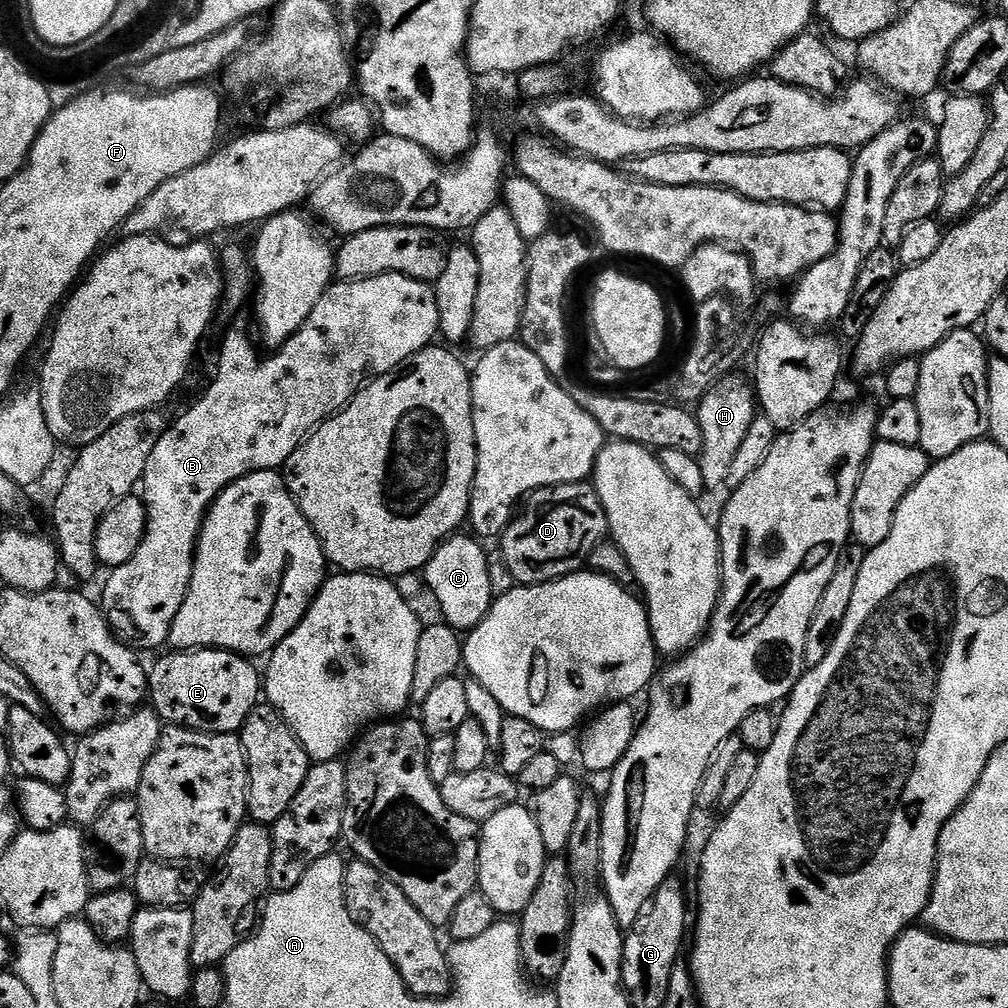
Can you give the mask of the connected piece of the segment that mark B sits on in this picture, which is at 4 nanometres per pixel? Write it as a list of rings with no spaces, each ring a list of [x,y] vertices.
[[[391,272],[385,276],[375,276],[365,280],[345,280],[333,283],[322,294],[318,306],[306,318],[306,322],[294,333],[287,342],[280,348],[271,353],[269,360],[260,361],[260,356],[256,353],[256,348],[252,345],[252,340],[248,337],[248,332],[244,328],[232,328],[224,336],[224,341],[220,344],[220,357],[216,360],[216,377],[208,384],[208,389],[181,414],[177,420],[173,419],[168,425],[168,429],[158,438],[158,446],[150,454],[150,462],[146,462],[144,479],[142,481],[142,499],[145,503],[144,509],[148,515],[148,522],[144,525],[144,531],[135,545],[132,557],[123,561],[111,569],[108,581],[104,584],[104,600],[102,599],[102,611],[109,628],[116,633],[119,639],[133,649],[140,648],[160,648],[168,644],[168,635],[176,621],[178,610],[182,610],[182,602],[188,593],[188,587],[192,581],[192,567],[196,561],[196,545],[200,539],[200,528],[204,525],[204,517],[207,516],[209,508],[216,501],[221,492],[225,492],[234,482],[238,482],[243,476],[248,476],[251,472],[275,472],[283,469],[285,462],[298,450],[298,446],[303,440],[311,436],[312,431],[319,424],[323,424],[329,416],[335,416],[341,408],[344,408],[352,401],[353,396],[367,385],[368,381],[378,377],[386,376],[390,372],[395,372],[401,366],[408,363],[408,359],[414,354],[418,354],[424,348],[437,339],[440,331],[438,306],[436,305],[436,293],[423,280],[406,278],[397,272]]]

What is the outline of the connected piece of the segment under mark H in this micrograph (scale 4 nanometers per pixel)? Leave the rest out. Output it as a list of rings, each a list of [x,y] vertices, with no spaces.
[[[729,374],[700,399],[695,409],[698,418],[698,426],[702,428],[702,450],[698,457],[702,466],[702,482],[705,489],[723,489],[726,485],[726,477],[730,465],[738,454],[742,441],[746,439],[746,430],[750,430],[750,422],[758,414],[758,401],[755,387],[748,384],[737,374]]]

